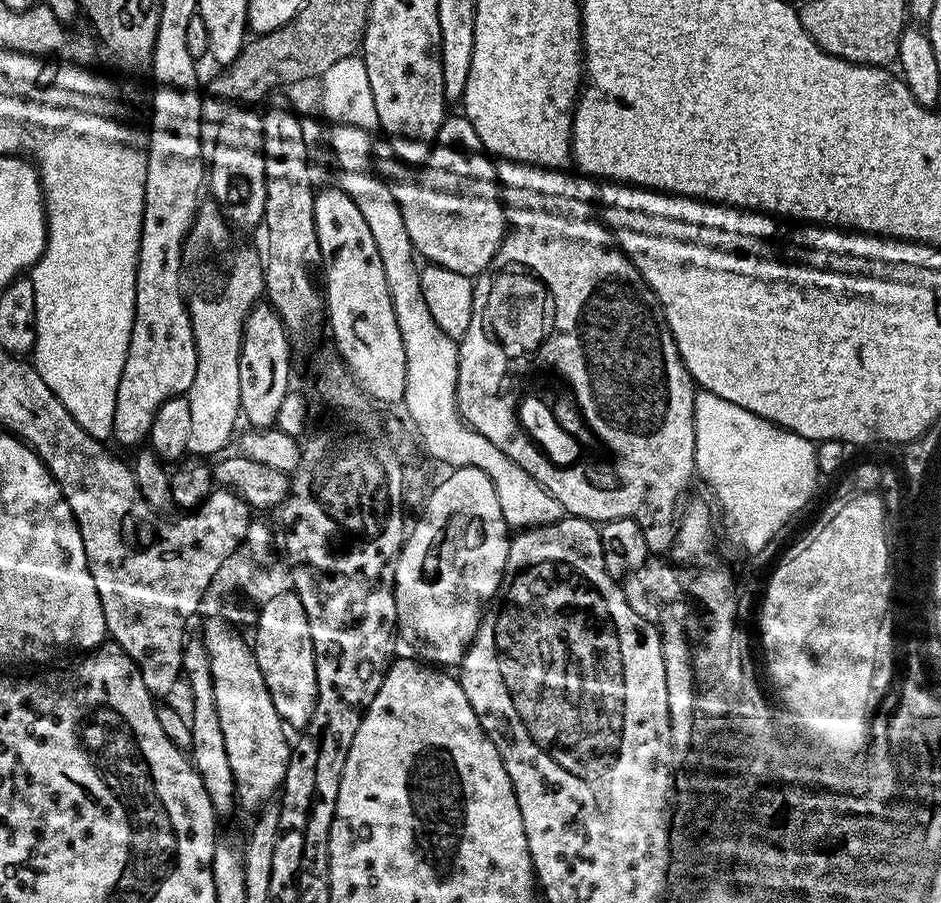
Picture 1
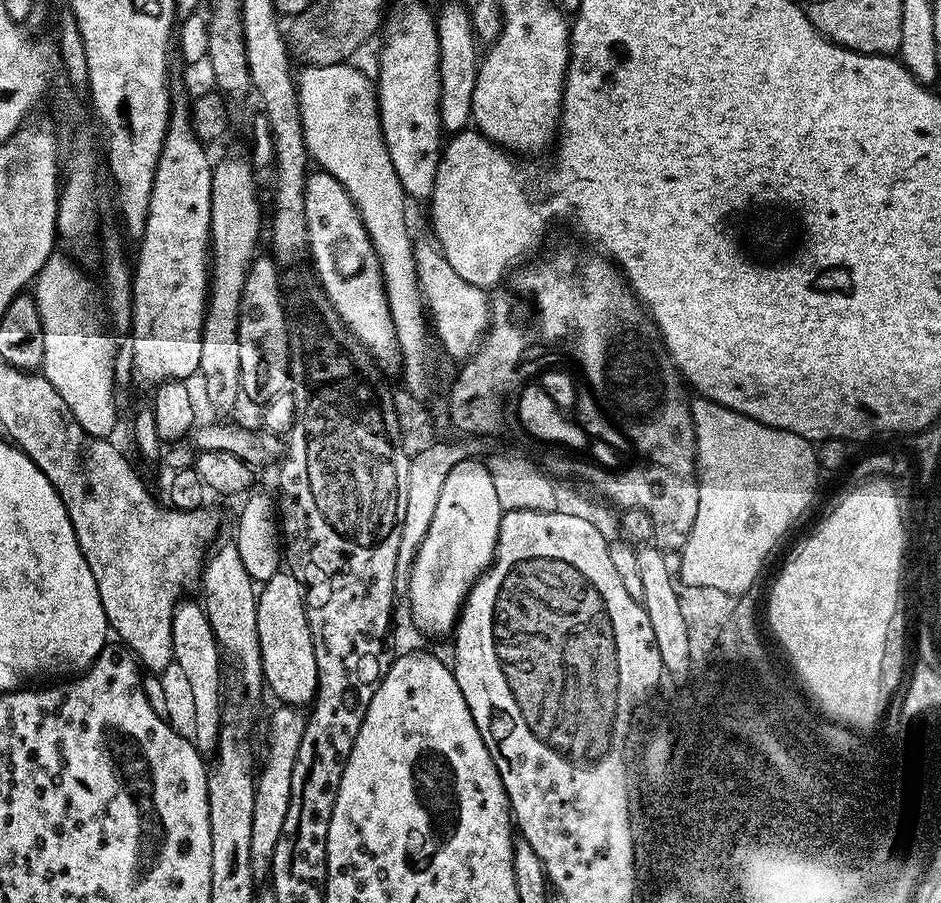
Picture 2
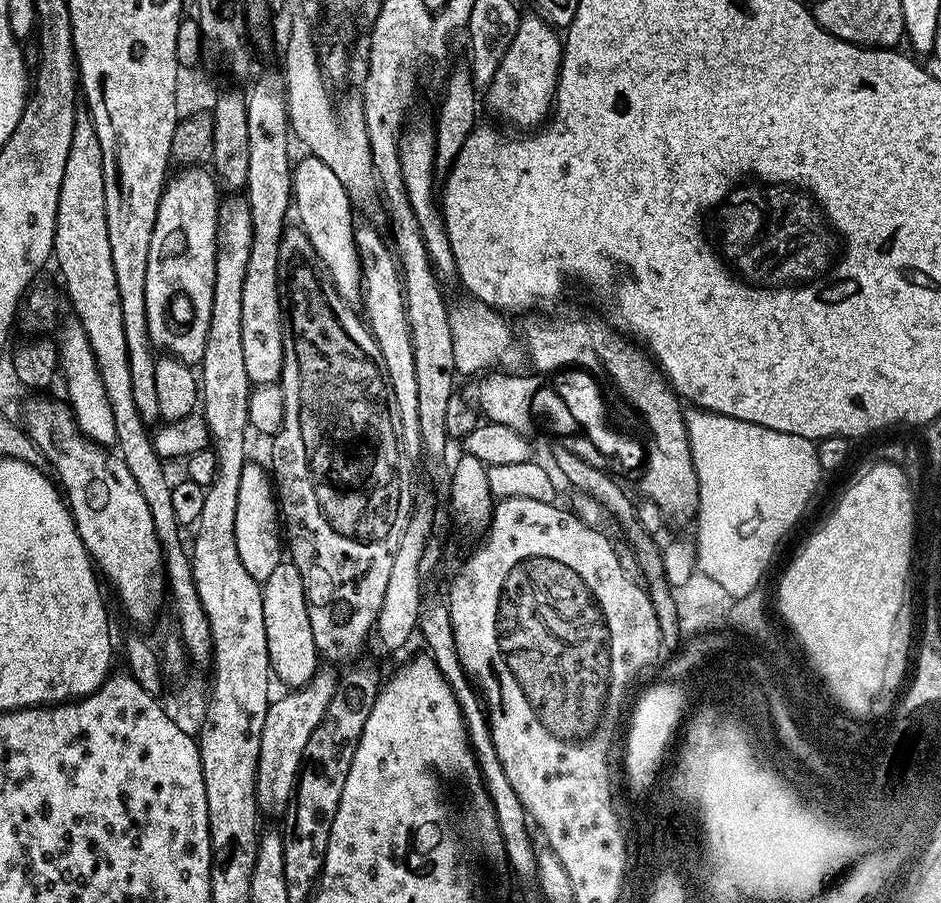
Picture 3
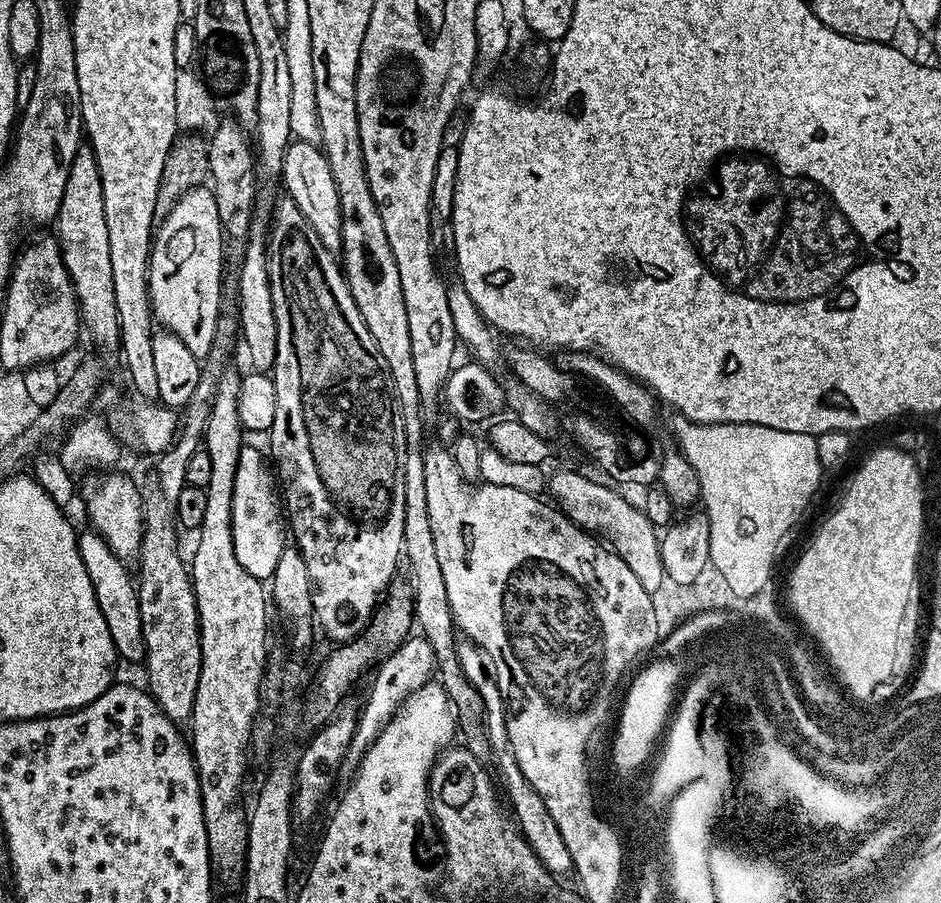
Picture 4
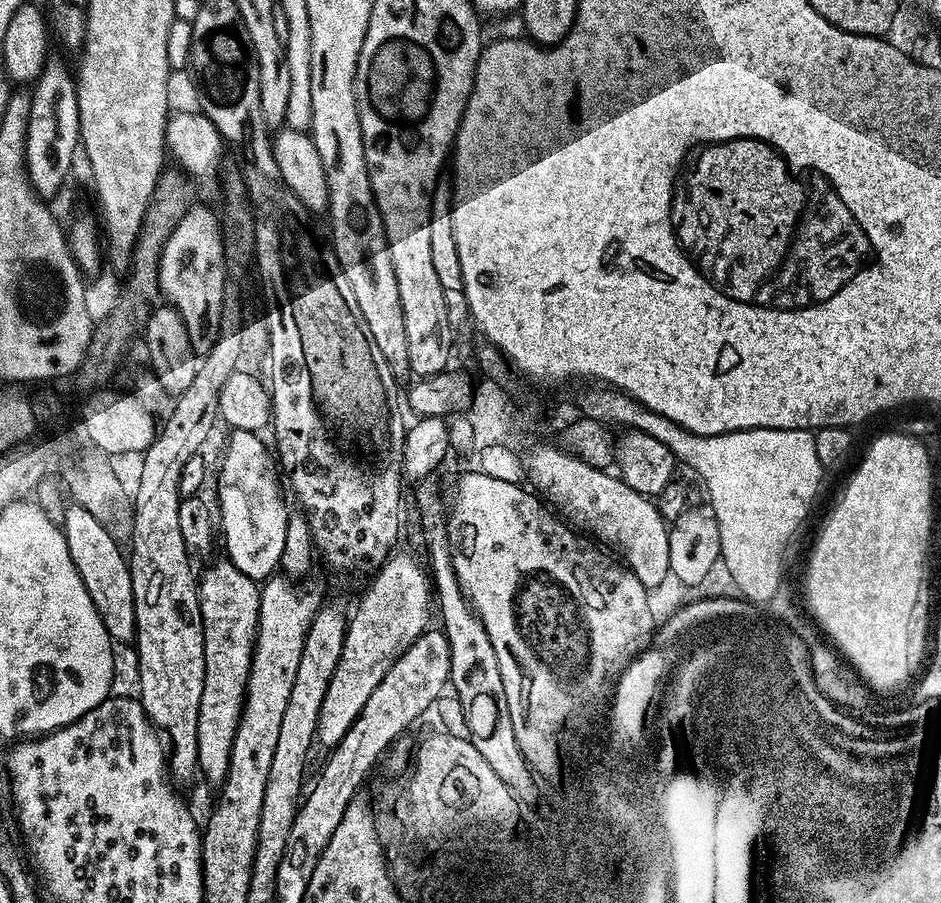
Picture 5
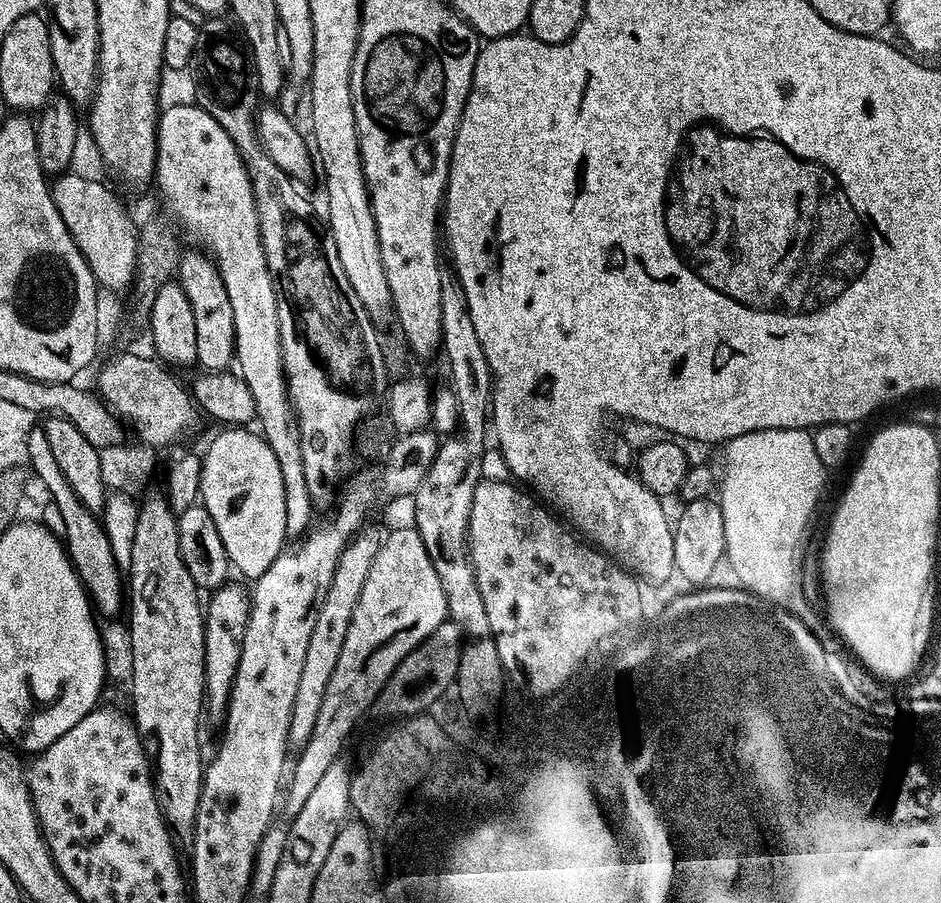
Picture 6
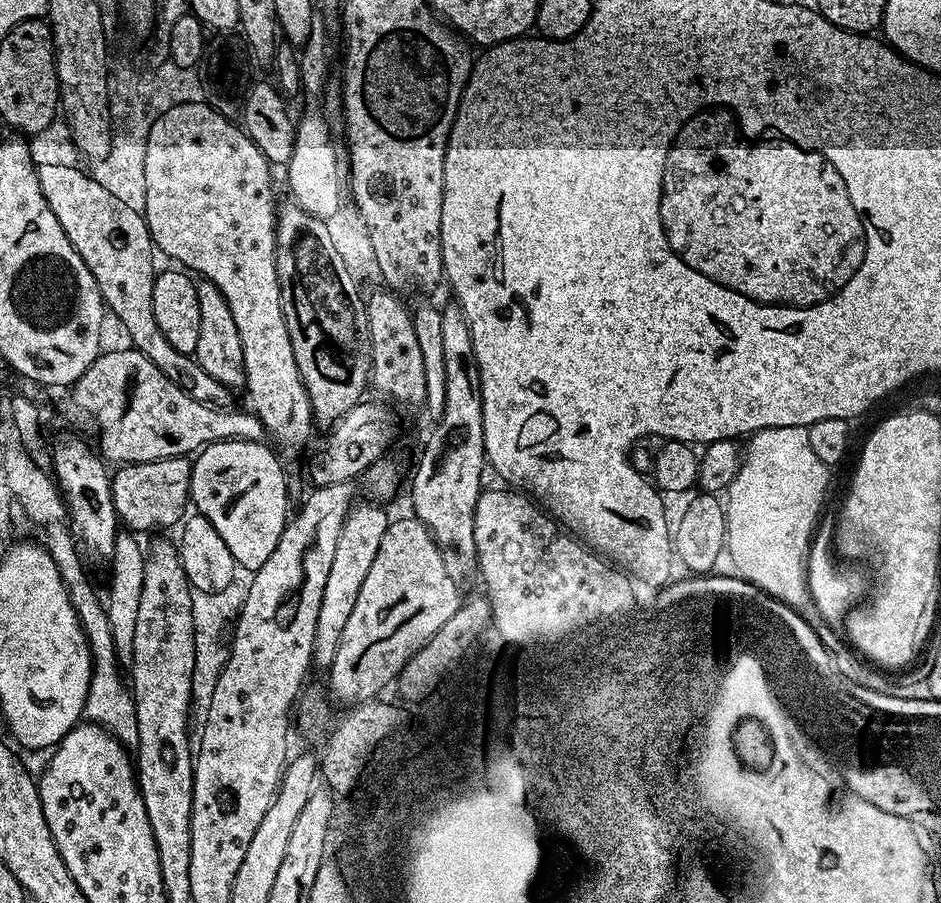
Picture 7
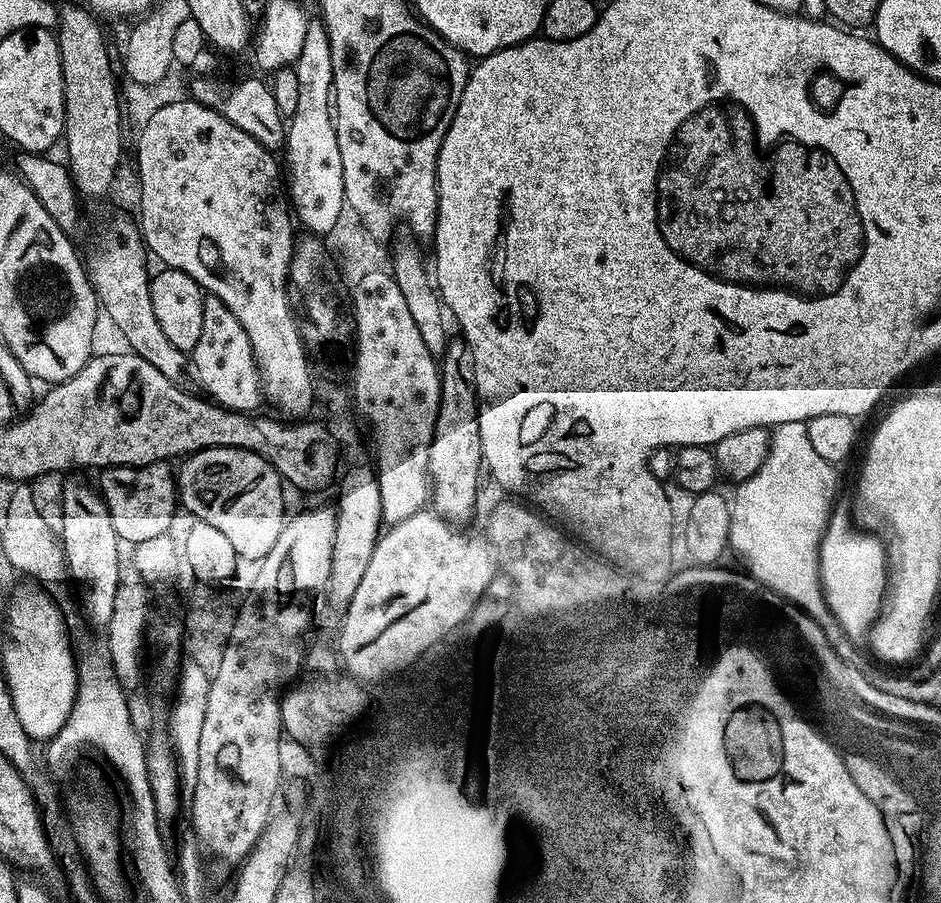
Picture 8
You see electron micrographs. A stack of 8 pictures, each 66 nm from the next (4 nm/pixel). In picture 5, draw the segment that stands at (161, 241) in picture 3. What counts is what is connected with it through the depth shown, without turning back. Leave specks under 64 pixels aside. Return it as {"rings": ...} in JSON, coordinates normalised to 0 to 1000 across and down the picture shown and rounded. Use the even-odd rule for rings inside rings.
{"rings":[[[201,229],[172,272],[167,312],[169,327],[175,328],[193,352],[210,392],[220,392],[234,369],[239,305],[238,261],[231,236],[228,239],[221,230]]]}

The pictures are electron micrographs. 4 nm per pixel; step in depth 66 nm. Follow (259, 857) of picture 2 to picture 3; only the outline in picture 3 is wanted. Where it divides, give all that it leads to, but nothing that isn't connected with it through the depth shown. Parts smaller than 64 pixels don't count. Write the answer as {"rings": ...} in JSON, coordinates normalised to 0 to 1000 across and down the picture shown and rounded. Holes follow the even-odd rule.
{"rings":[[[341,739],[327,757],[309,763],[304,770],[295,774],[292,772],[286,779],[282,803],[278,804],[278,821],[272,849],[272,891],[277,900],[301,898],[305,894],[313,877],[321,833],[325,828],[329,813],[345,793],[346,783],[354,773],[358,756],[358,745]]]}

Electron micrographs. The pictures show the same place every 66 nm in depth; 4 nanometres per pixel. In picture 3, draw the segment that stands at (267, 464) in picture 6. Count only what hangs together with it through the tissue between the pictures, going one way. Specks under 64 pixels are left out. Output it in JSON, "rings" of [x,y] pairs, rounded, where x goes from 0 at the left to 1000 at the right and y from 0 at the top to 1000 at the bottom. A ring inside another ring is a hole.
{"rings":[[[268,512],[260,513],[253,534],[253,560],[251,561],[253,618],[257,618],[257,627],[261,627],[261,636],[277,645],[287,640],[287,636],[291,636],[291,627],[300,622],[298,595],[300,576],[295,570],[295,554],[291,548],[290,533],[282,519],[281,523]]]}

